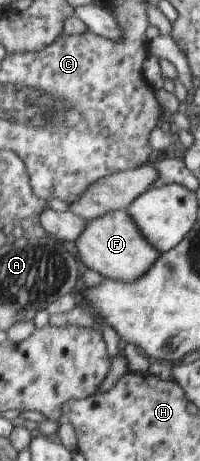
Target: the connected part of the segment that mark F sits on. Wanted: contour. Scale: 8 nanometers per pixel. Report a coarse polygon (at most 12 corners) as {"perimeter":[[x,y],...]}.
{"perimeter":[[126,211],[85,223],[80,262],[134,283],[159,258]]}

